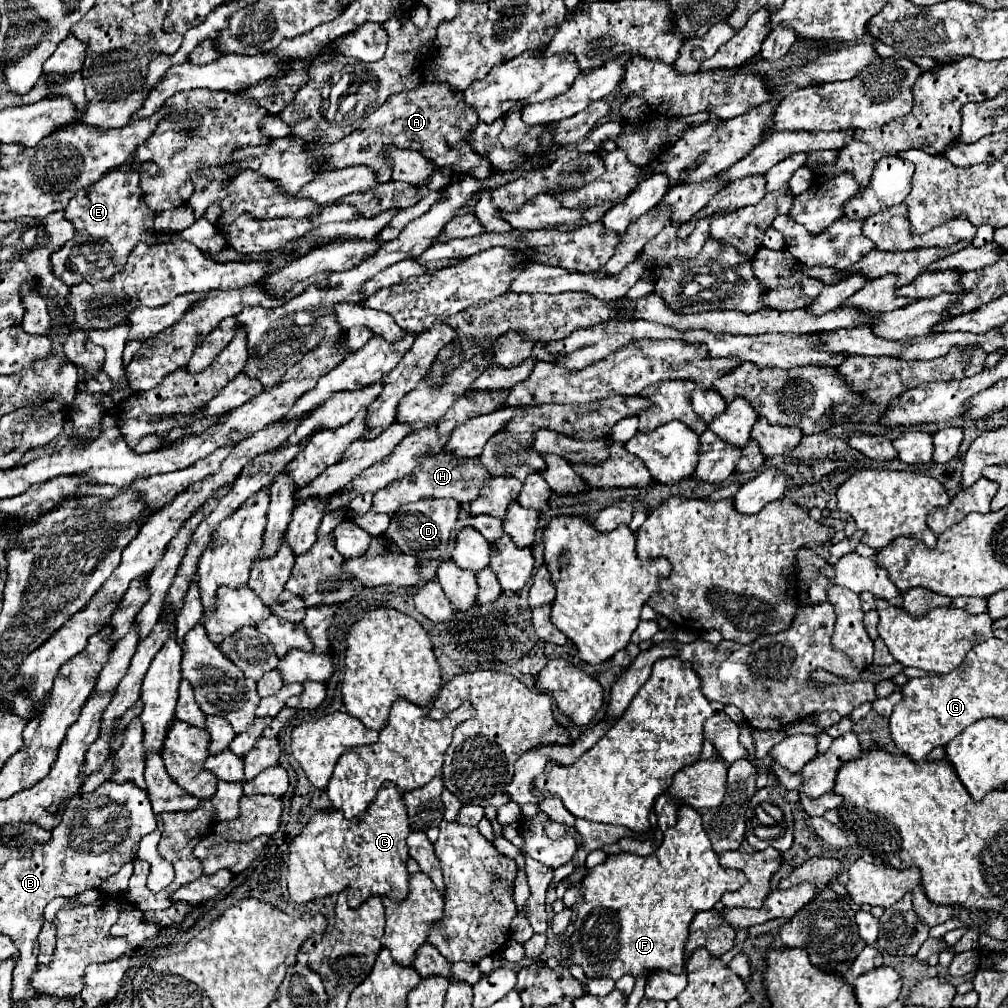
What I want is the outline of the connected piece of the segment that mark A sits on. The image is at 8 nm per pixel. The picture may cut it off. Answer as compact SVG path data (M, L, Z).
M423 82L415 90L405 90L401 94L391 96L379 110L375 110L355 132L345 136L343 140L327 146L323 150L327 168L347 168L353 164L367 164L375 170L379 182L391 180L391 168L383 160L383 146L395 144L399 148L419 150L425 158L433 160L437 166L451 168L459 174L471 174L475 178L487 178L491 168L483 162L473 150L471 142L467 142L467 134L475 130L479 118L471 106L463 102L463 94L451 94L451 86L447 82Z

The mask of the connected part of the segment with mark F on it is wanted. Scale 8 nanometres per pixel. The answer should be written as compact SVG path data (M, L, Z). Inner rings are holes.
M681 806L679 812L677 812L677 824L673 828L669 828L665 832L665 838L663 838L663 844L649 856L637 856L637 854L627 854L627 852L619 852L619 854L609 854L607 860L599 866L595 866L593 870L589 870L585 874L585 880L583 880L583 896L585 900L581 904L577 904L577 930L573 932L571 936L571 946L573 946L573 952L571 952L571 960L573 964L581 964L583 970L585 970L585 976L609 976L613 980L621 978L623 974L651 974L653 970L661 968L661 970L669 970L669 972L681 972L683 966L685 966L685 940L687 940L687 934L689 934L689 922L693 920L693 916L697 912L703 912L703 910L713 910L715 904L721 900L721 896L729 890L739 890L743 884L747 884L747 876L741 872L741 870L727 870L723 866L719 866L719 858L715 854L715 850L711 850L711 840L707 838L707 832L703 830L703 818L697 810L693 810L691 806Z

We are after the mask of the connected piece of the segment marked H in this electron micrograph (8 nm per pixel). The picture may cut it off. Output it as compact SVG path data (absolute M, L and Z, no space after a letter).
M439 452L439 454L423 460L421 466L415 468L405 478L395 480L395 482L391 482L391 486L385 486L383 490L375 492L369 512L393 514L401 504L415 502L419 498L455 498L465 504L479 496L479 488L481 488L483 480L487 480L487 478L489 478L489 472L483 468L479 458L455 458L455 456Z

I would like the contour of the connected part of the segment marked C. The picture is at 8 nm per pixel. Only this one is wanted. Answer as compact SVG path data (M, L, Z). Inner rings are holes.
M383 784L369 804L363 818L347 820L341 810L315 812L299 836L289 840L287 854L287 888L291 900L305 904L319 896L350 888L351 908L365 902L369 896L387 896L395 902L409 894L407 872L407 810L399 788Z

